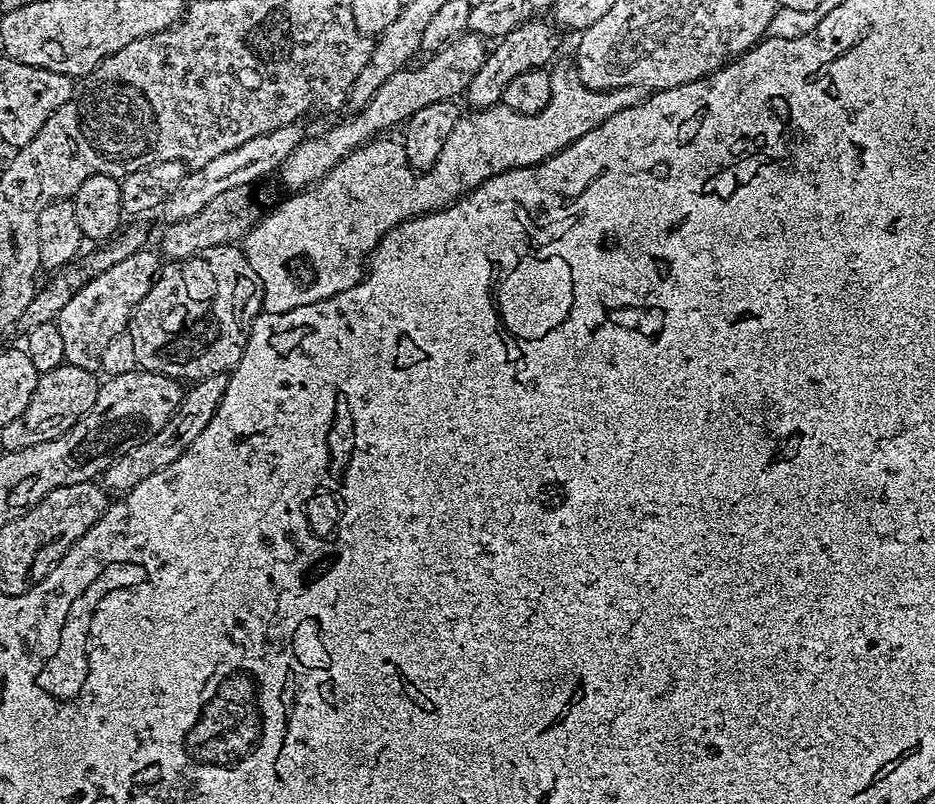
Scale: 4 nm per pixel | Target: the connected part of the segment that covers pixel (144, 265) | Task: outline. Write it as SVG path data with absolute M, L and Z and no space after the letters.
M148 251L135 252L130 254L130 258L110 266L106 274L98 274L86 282L86 286L79 288L70 302L62 306L54 323L58 326L58 334L62 334L64 363L80 366L82 370L99 369L102 350L106 350L114 338L125 335L132 311L142 298L146 298L162 267L161 257L155 251Z

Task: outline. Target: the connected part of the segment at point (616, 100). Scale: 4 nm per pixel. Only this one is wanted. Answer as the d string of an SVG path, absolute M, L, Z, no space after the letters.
M571 63L553 67L551 74L550 102L538 114L523 116L509 108L495 106L473 111L470 116L461 115L454 130L450 130L450 138L446 138L446 143L442 145L438 162L434 162L428 172L418 175L413 171L404 153L403 143L396 141L395 144L392 140L384 140L388 138L376 138L351 152L342 163L327 172L319 184L289 195L289 200L282 201L269 216L267 213L242 241L243 254L264 294L263 311L270 316L281 316L295 308L342 294L342 290L350 290L350 286L357 284L365 275L366 261L378 241L402 221L425 216L428 212L438 212L498 174L515 168L533 168L584 134L590 134L611 116L636 107L646 99L646 90L641 84L610 92L594 92L582 82L578 70Z

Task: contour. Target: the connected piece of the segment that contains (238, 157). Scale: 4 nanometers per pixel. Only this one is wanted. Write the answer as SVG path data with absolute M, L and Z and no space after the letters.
M287 124L279 127L278 130L271 131L270 134L259 135L249 142L244 142L242 146L226 154L220 154L217 158L212 158L210 162L197 165L191 169L177 186L175 191L167 197L160 207L160 214L163 214L165 223L176 223L184 221L199 210L204 209L211 199L218 198L219 194L226 193L227 190L251 187L254 182L264 176L279 171L279 168L294 152L304 139L304 133L296 124Z

